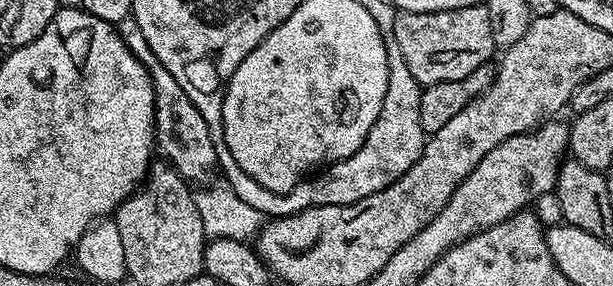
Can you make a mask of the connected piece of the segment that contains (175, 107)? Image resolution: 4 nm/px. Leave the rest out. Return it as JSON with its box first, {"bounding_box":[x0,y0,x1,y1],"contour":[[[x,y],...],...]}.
{"bounding_box":[148,62,218,182],"contour":[[[155,62],[149,63],[148,73],[152,76],[152,85],[156,95],[156,144],[159,151],[160,148],[164,151],[163,159],[189,182],[206,179],[212,171],[215,173],[218,168],[214,154],[214,142],[210,138],[210,126],[206,122],[206,118],[202,118],[202,114],[198,114],[198,106],[194,106],[194,102],[190,102],[186,90],[182,90],[182,86],[178,86],[174,74],[170,74],[170,70],[166,70],[166,66]]]}

